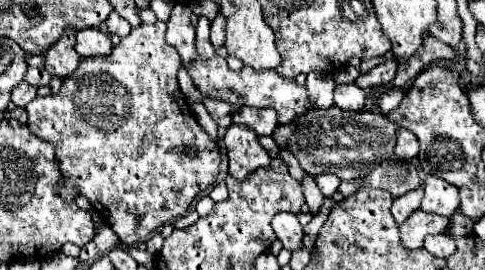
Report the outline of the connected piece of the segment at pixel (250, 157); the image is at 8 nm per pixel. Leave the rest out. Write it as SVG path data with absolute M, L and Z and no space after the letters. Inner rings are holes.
M231 125L223 141L229 157L229 175L235 179L247 179L251 171L271 163L269 153L259 145L255 131L247 125Z

